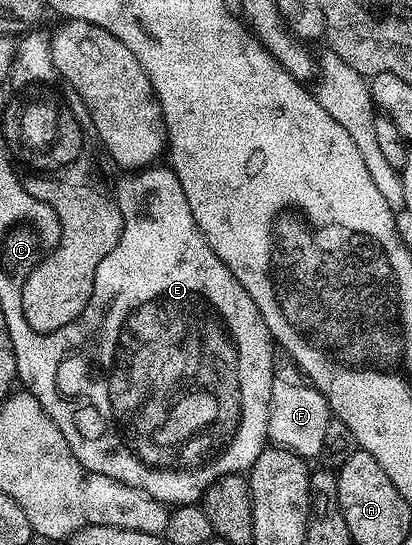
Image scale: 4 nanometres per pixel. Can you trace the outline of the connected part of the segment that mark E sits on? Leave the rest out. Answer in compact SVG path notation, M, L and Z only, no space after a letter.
M160 165L144 168L144 190L132 190L132 198L128 198L128 218L124 226L136 226L136 230L132 230L132 234L122 234L118 248L110 252L102 264L98 264L95 293L87 312L82 312L80 322L72 326L64 338L42 346L42 350L36 352L36 360L16 364L16 376L21 383L24 381L23 389L34 395L54 424L58 424L58 432L66 436L66 444L70 444L74 456L88 474L110 476L154 496L159 502L186 506L199 503L204 497L204 489L214 480L251 470L254 460L258 460L260 453L266 449L274 339L266 328L266 320L262 320L262 312L258 312L258 304L250 300L250 292L246 292L230 268L218 260L214 248L210 248L198 228L186 200L186 192L182 192L182 184L178 184L178 176L167 165Z

